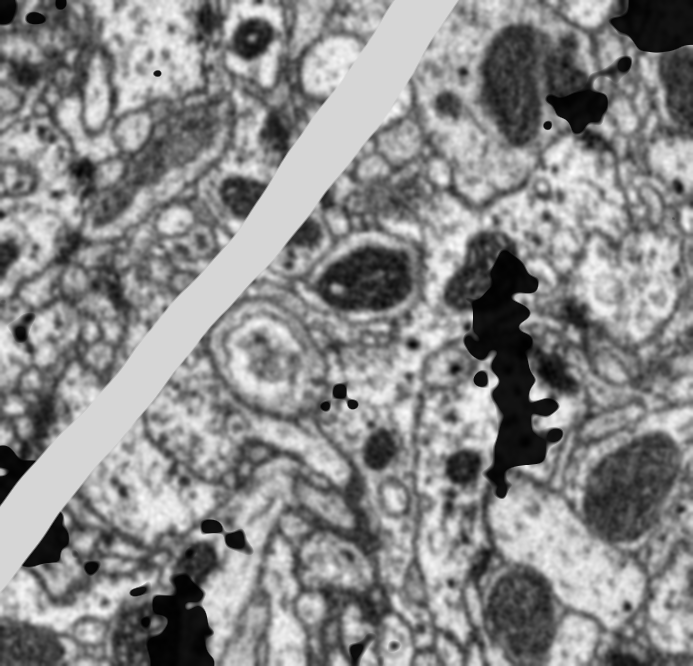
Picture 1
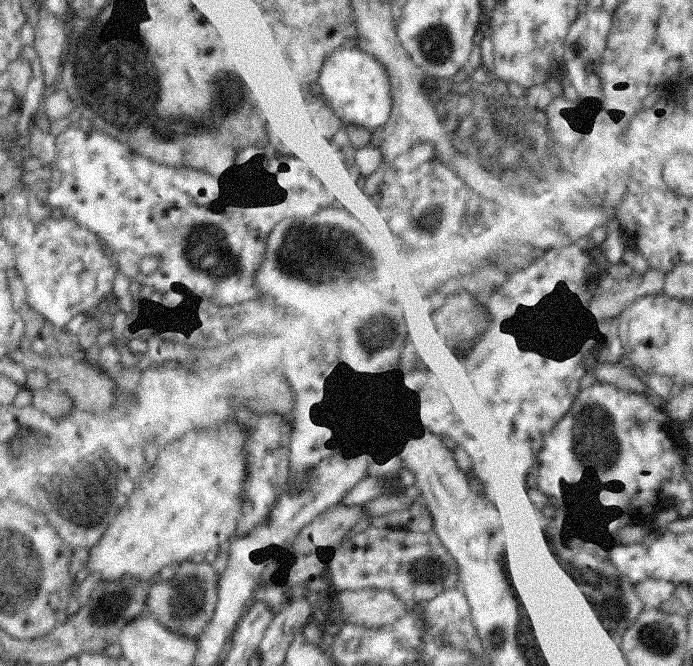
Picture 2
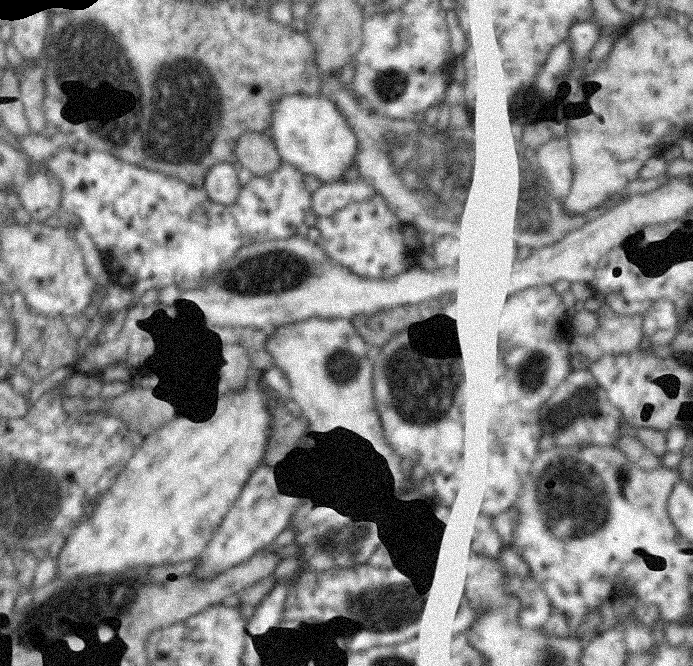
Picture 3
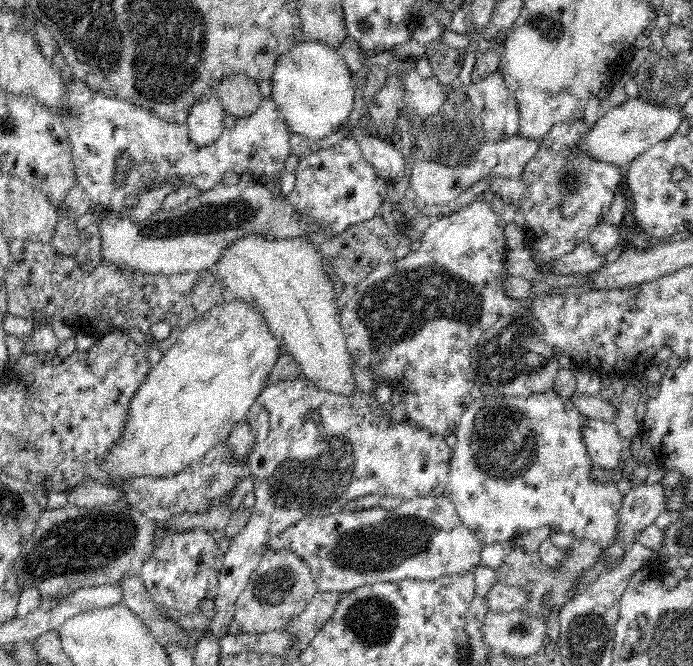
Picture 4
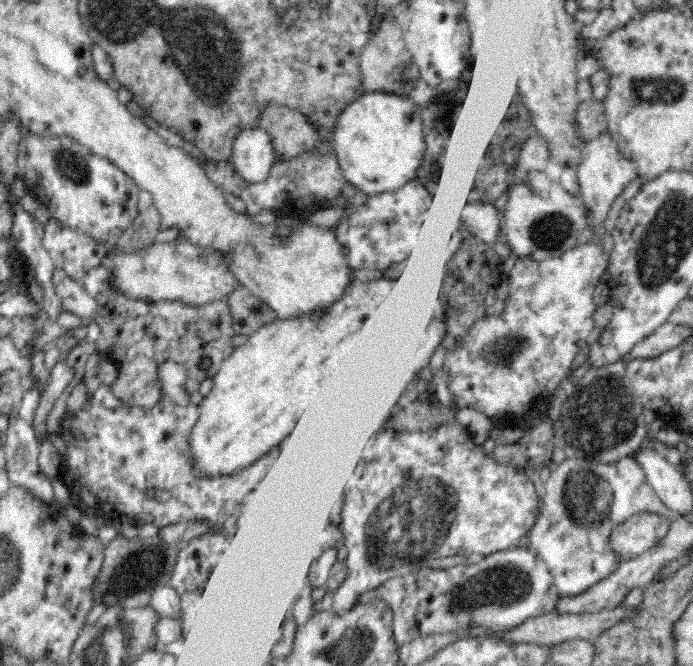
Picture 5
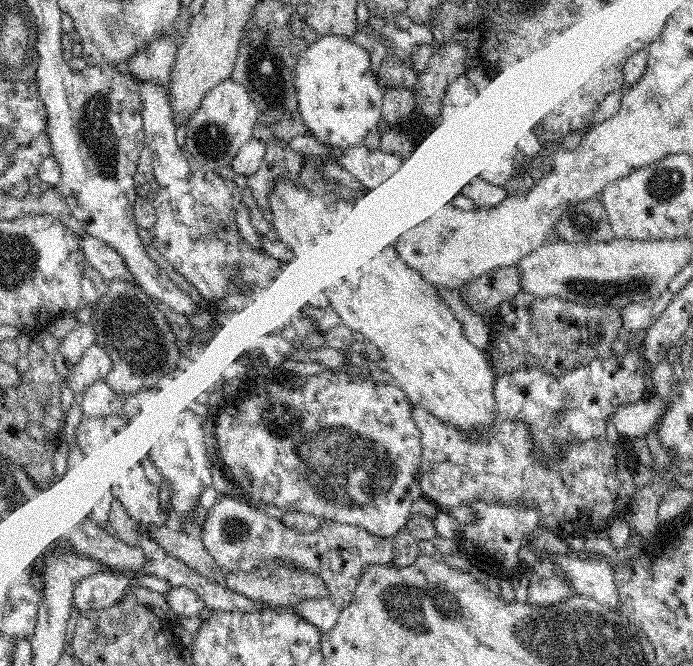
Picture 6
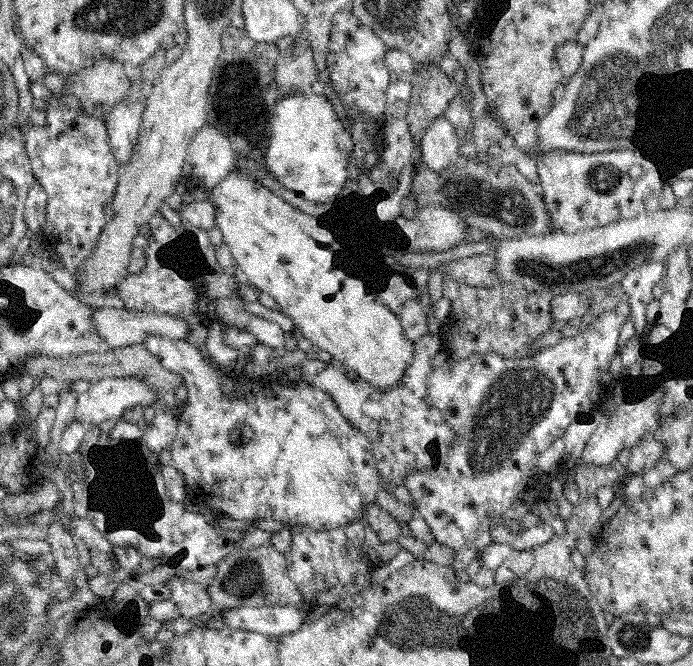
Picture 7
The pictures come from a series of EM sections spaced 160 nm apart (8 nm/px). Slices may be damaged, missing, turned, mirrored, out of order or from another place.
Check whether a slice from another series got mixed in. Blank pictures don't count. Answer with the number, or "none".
none

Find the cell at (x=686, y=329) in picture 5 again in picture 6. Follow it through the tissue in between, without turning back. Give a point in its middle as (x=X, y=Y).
(x=98, y=256)

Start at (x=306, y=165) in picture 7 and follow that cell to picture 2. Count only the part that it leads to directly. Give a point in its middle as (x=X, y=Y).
(x=356, y=86)

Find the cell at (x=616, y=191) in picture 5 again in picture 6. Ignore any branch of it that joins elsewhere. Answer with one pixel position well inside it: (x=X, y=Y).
(x=153, y=65)

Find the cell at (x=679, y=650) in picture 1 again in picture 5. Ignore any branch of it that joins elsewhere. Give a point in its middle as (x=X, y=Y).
(x=23, y=568)

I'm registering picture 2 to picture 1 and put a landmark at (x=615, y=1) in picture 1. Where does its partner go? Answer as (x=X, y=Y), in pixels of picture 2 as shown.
(x=58, y=7)

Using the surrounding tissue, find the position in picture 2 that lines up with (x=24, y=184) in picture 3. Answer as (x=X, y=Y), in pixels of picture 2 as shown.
(x=30, y=173)

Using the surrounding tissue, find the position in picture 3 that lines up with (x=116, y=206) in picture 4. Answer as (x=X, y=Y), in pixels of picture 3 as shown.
(x=138, y=264)

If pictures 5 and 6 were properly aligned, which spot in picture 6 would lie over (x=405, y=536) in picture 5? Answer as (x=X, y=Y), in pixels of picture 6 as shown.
(x=349, y=492)

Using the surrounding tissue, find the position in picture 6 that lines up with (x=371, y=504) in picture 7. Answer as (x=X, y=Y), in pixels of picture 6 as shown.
(x=411, y=499)

